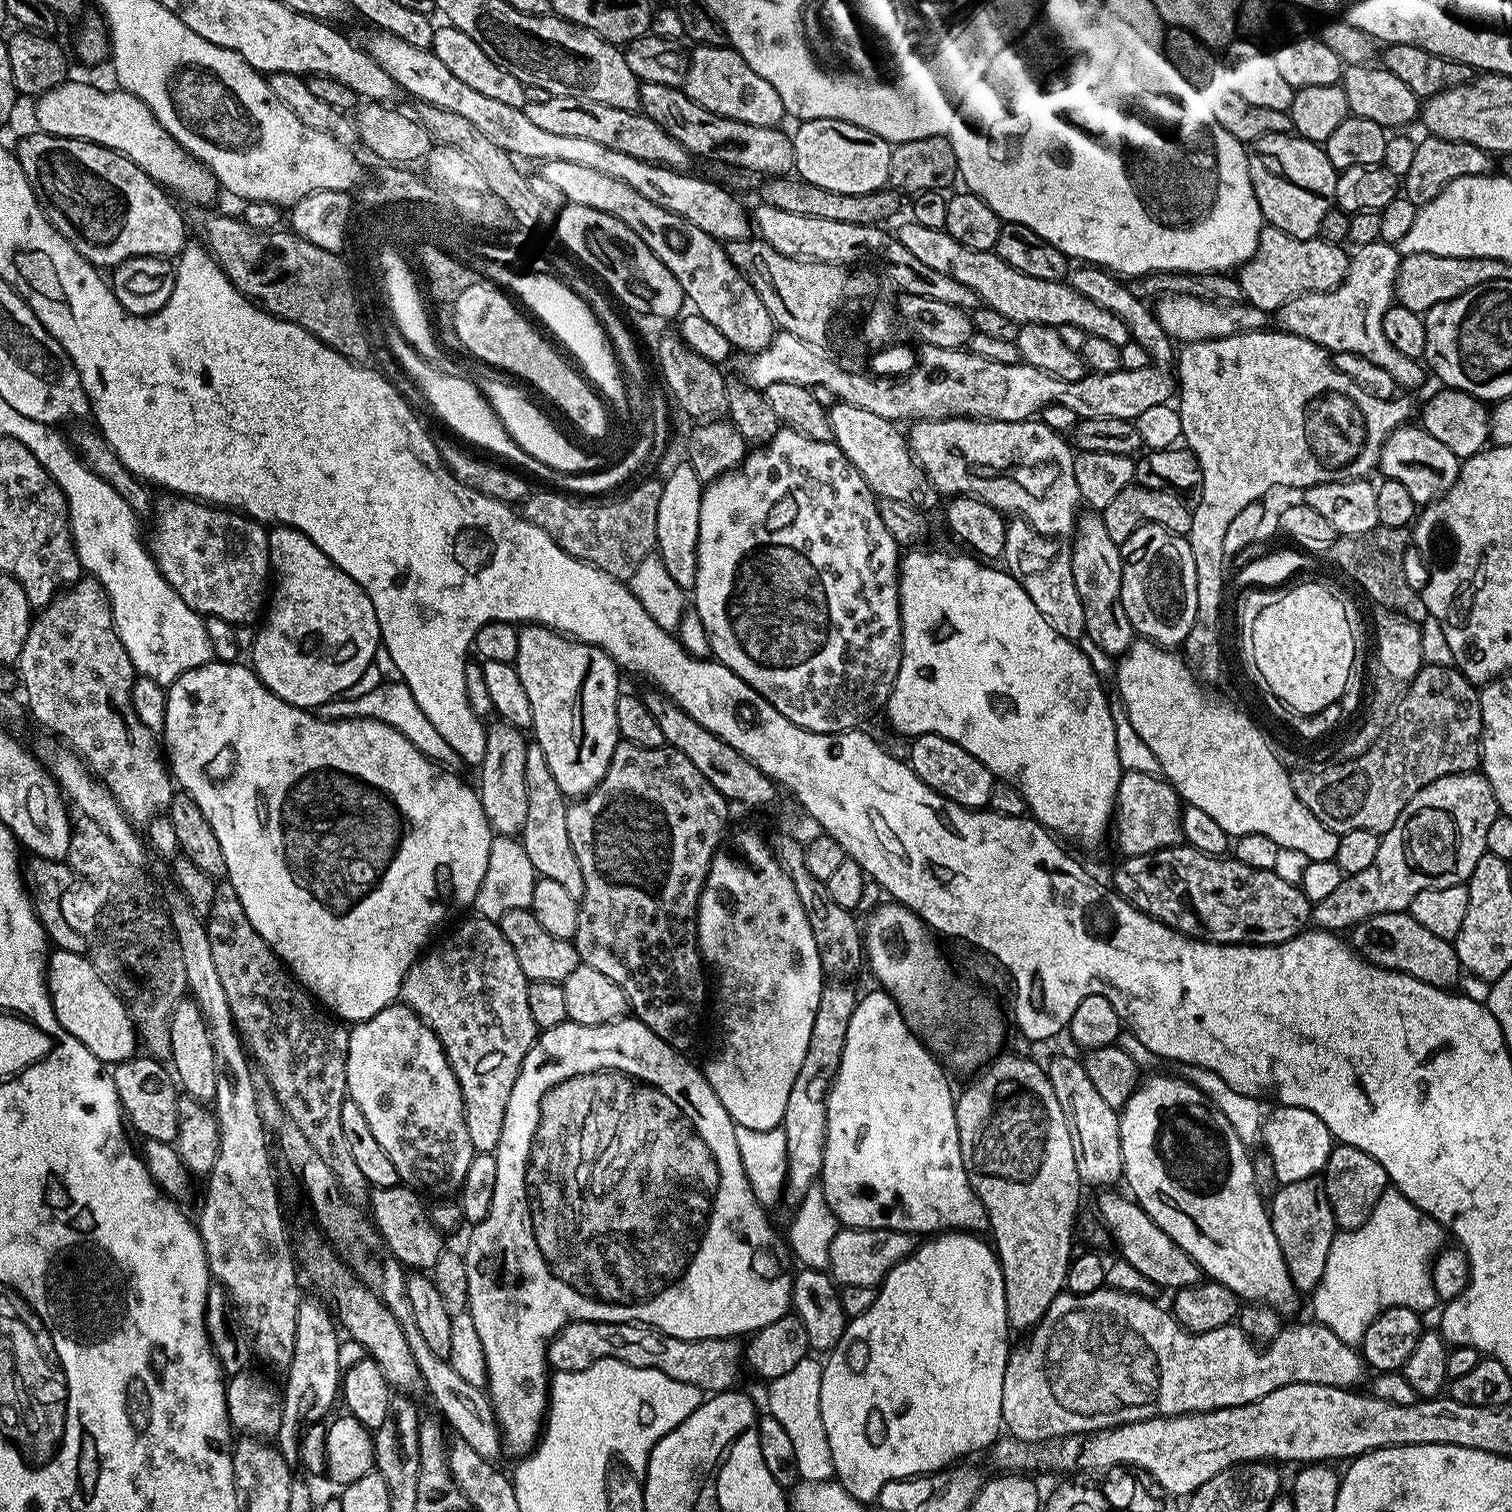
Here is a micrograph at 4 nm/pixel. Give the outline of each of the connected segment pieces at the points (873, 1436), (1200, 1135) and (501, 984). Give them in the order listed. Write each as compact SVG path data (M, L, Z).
M949 1230L933 1235L924 1245L917 1247L909 1256L888 1272L880 1281L878 1291L870 1310L860 1316L853 1316L845 1323L844 1333L836 1347L827 1353L823 1361L822 1426L826 1426L826 1442L830 1442L830 1458L834 1462L834 1476L844 1489L861 1502L875 1501L877 1494L891 1480L911 1478L921 1470L944 1470L951 1460L960 1460L971 1454L975 1448L991 1449L1002 1432L1002 1382L1010 1355L1008 1346L1008 1311L1004 1297L1004 1279L993 1245L987 1239L979 1240L979 1235L968 1230Z
M1152 1076L1149 1080L1141 1079L1133 1088L1128 1101L1119 1109L1120 1117L1120 1142L1122 1144L1122 1166L1124 1167L1123 1183L1128 1183L1127 1191L1131 1199L1140 1205L1140 1209L1156 1223L1162 1231L1170 1234L1174 1243L1194 1261L1207 1279L1216 1281L1217 1284L1229 1288L1235 1296L1244 1302L1259 1302L1261 1305L1274 1308L1281 1314L1292 1312L1296 1308L1298 1293L1292 1284L1290 1274L1286 1270L1286 1262L1282 1258L1282 1250L1278 1246L1278 1238L1274 1238L1272 1217L1266 1207L1266 1200L1260 1197L1256 1189L1256 1168L1248 1157L1249 1149L1244 1141L1238 1138L1234 1126L1226 1122L1226 1114L1222 1114L1216 1107L1204 1099L1203 1094L1191 1084L1187 1078L1180 1080L1176 1076Z
M477 914L472 918L462 921L441 942L440 948L433 947L412 963L400 987L399 999L440 1039L464 1099L466 1130L470 1133L473 1149L476 1152L495 1153L498 1138L502 1138L502 1118L506 1118L510 1090L514 1090L518 1070L536 1043L538 1029L534 1018L530 1018L530 1006L526 1003L530 981L526 974L522 974L522 966L518 966L514 948L506 942L497 921L485 920Z

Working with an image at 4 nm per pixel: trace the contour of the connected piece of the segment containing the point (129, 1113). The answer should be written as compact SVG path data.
M137 1054L130 1060L111 1069L110 1075L118 1090L118 1098L127 1123L141 1132L144 1140L157 1140L172 1144L178 1130L178 1088L169 1069L159 1060L153 1060L147 1054Z

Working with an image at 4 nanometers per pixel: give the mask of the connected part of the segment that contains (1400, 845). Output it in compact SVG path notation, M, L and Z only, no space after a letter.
M1479 771L1459 772L1430 782L1430 786L1418 790L1403 801L1398 818L1388 827L1387 832L1380 836L1378 852L1374 854L1370 866L1345 878L1326 898L1311 905L1311 923L1317 929L1336 934L1341 931L1339 928L1351 929L1353 924L1359 924L1371 916L1405 911L1414 894L1422 890L1464 884L1470 878L1474 866L1478 866L1478 858L1486 855L1486 830L1490 828L1490 822L1494 822L1497 814L1492 787Z

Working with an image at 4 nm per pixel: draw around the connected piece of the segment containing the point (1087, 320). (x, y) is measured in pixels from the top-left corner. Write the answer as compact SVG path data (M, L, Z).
M915 222L907 223L901 226L900 232L898 231L898 238L902 242L902 246L906 246L906 250L910 250L910 254L914 254L914 258L919 258L925 266L938 270L938 274L948 274L950 278L962 282L962 286L968 286L970 290L974 290L981 305L998 310L998 314L1002 314L1002 318L1010 318L1018 326L1021 324L1045 324L1051 328L1061 328L1063 324L1076 326L1078 330L1082 330L1088 336L1104 338L1106 342L1112 342L1119 348L1129 343L1128 327L1117 316L1110 314L1110 310L1102 310L1102 306L1090 302L1088 298L1082 298L1073 288L1069 288L1067 283L1059 280L1030 278L1026 274L1014 270L1014 266L1002 262L1002 258L997 256L995 251L970 250L966 246L962 246L962 242L954 242L954 238L950 238L950 234L943 228L931 228Z

